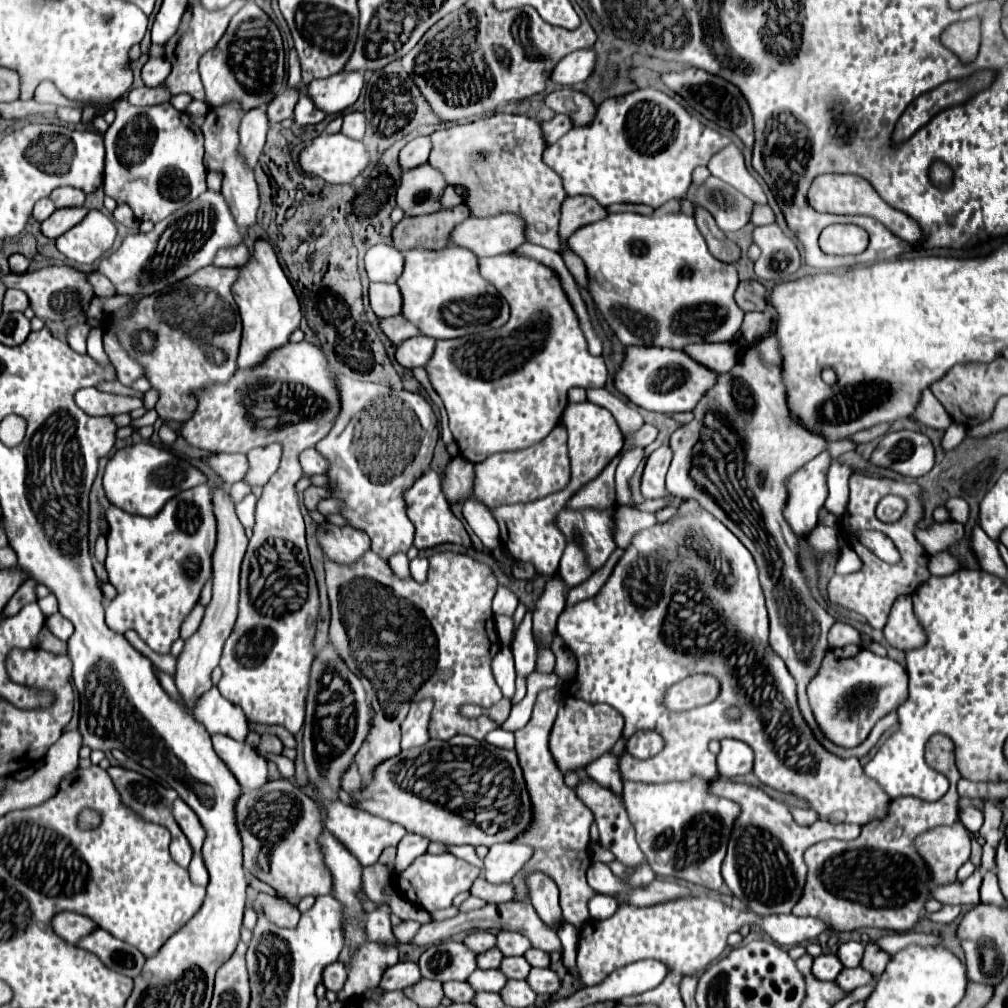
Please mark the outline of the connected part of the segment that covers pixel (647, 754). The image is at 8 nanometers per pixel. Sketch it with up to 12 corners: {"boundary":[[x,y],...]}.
{"boundary":[[651,730],[635,732],[627,750],[637,758],[651,758],[663,740]]}

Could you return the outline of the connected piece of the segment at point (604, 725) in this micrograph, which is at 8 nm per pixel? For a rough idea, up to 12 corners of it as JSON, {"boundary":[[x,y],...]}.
{"boundary":[[567,698],[549,736],[563,774],[613,748],[623,716]]}

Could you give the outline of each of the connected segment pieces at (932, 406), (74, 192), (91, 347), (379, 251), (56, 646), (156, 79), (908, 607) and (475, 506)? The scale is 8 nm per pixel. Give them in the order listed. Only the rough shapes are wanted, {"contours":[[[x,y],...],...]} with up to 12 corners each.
{"contours":[[[929,388],[921,392],[911,418],[935,430],[947,430],[949,414]],[[57,188],[49,196],[55,208],[79,208],[85,194],[77,188]],[[93,328],[87,354],[97,364],[111,364],[103,350],[103,332]],[[377,244],[365,254],[369,282],[397,282],[403,252]],[[47,630],[39,632],[39,646],[55,652],[67,654],[67,644]],[[149,58],[141,70],[145,86],[159,86],[171,72],[165,58]],[[899,596],[883,628],[897,650],[927,642],[911,596]],[[477,500],[463,504],[463,518],[487,550],[499,546],[499,528]]]}

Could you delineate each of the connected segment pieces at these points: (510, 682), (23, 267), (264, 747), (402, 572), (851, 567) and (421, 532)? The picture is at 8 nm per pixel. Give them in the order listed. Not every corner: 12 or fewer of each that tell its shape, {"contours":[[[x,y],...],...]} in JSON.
{"contours":[[[511,648],[493,658],[493,674],[505,698],[515,694]],[[21,254],[9,256],[13,274],[25,274],[29,260]],[[263,734],[257,750],[263,756],[281,754],[277,736]],[[405,554],[389,558],[393,574],[401,580],[411,578]],[[843,548],[837,560],[837,574],[861,570],[861,560],[853,548]],[[427,470],[405,490],[417,550],[473,546]]]}

